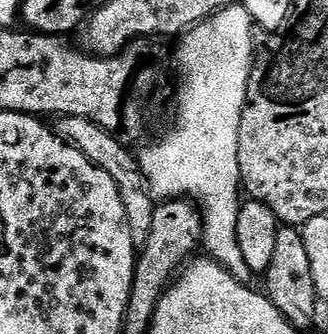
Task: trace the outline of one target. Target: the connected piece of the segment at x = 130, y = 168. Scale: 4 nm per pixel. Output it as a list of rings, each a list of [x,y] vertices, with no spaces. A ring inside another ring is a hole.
[[[82,116],[56,117],[53,122],[55,134],[61,140],[65,140],[85,160],[89,160],[101,172],[109,172],[109,177],[113,179],[113,184],[117,184],[117,192],[121,196],[121,204],[125,204],[125,216],[129,220],[131,235],[136,244],[141,244],[149,236],[149,227],[153,224],[153,212],[157,205],[156,199],[152,198],[151,190],[147,187],[147,178],[141,172],[138,157],[134,153],[130,154],[128,143],[119,141],[105,128],[93,124],[93,120],[85,120]]]

